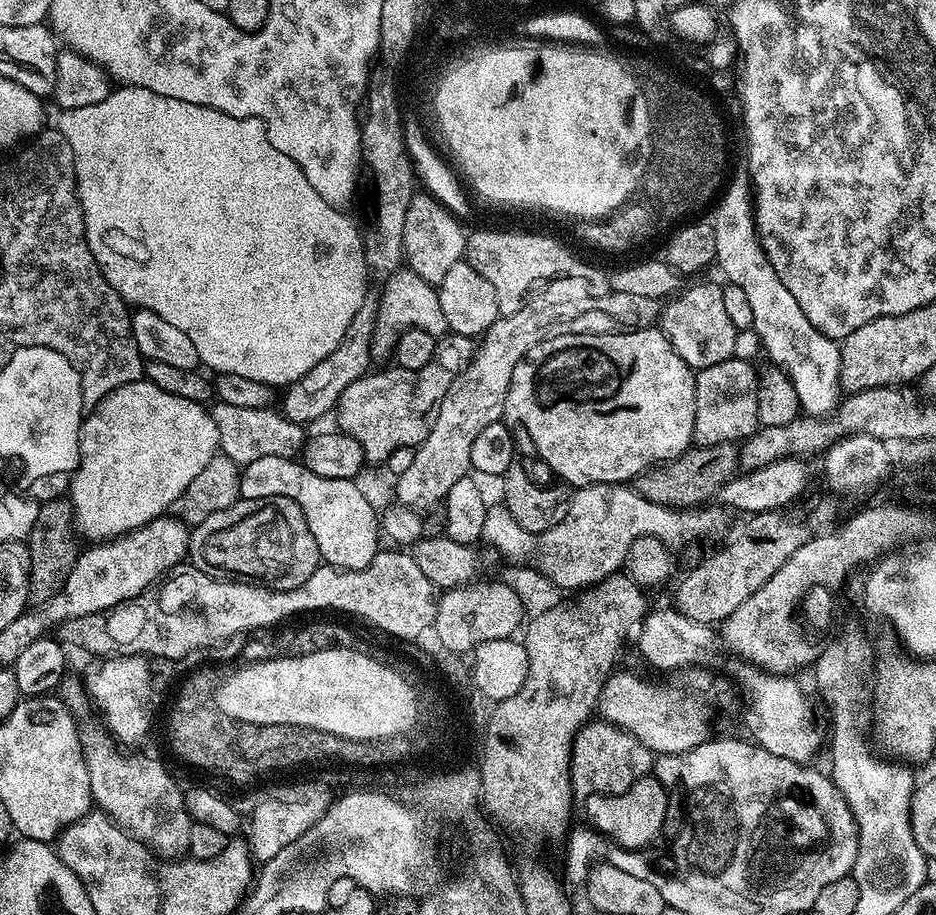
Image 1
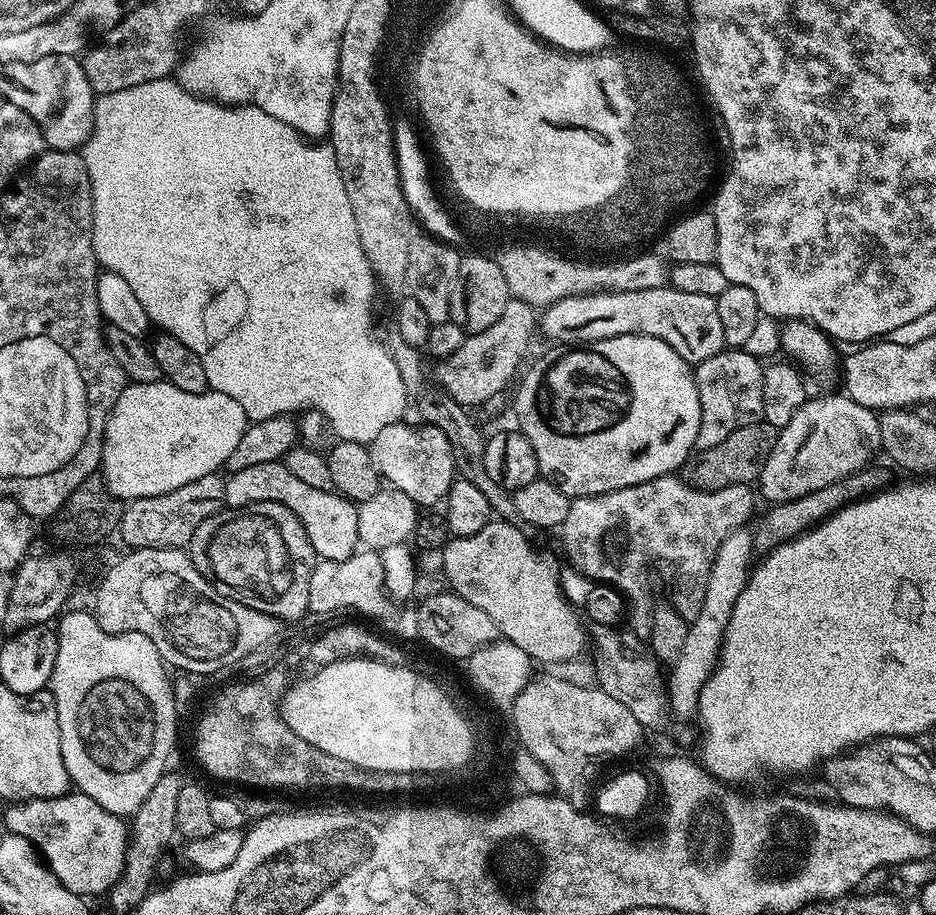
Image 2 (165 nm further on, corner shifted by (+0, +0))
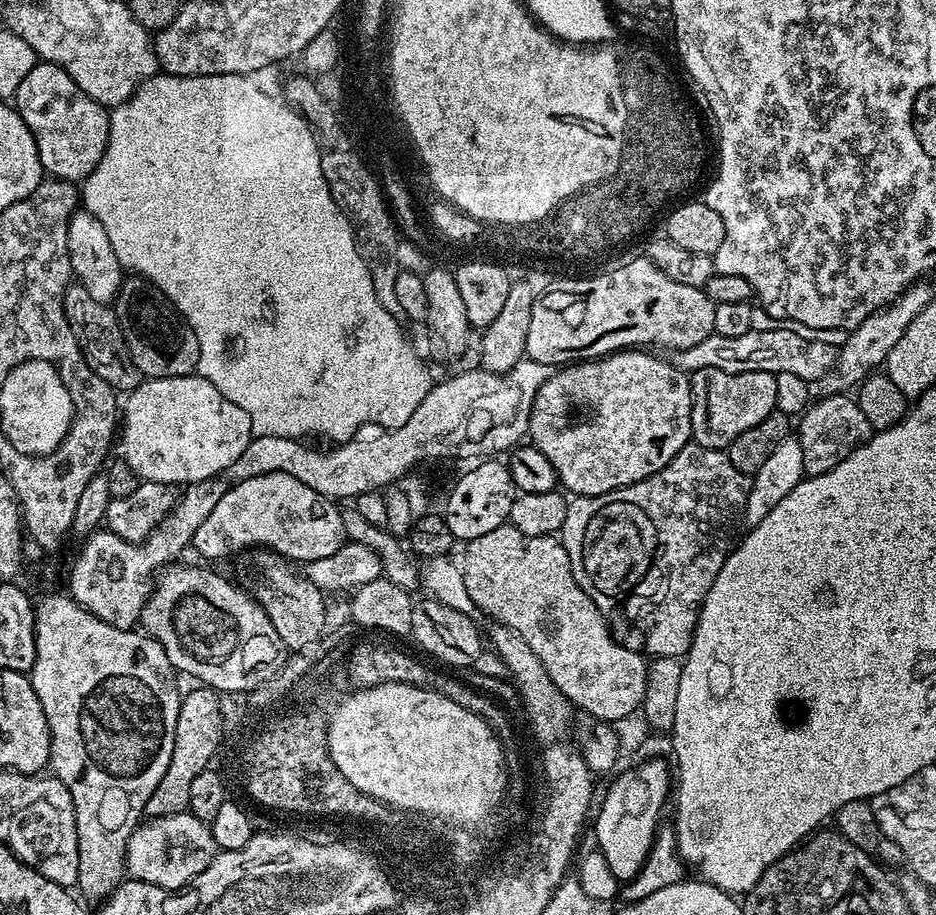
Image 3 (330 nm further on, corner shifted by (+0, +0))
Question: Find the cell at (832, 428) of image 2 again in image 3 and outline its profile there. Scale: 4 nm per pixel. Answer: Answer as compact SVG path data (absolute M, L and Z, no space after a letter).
M851 395L822 397L809 403L798 420L798 437L802 446L805 473L808 476L826 474L859 448L873 432L870 422L866 422L866 414L862 414Z

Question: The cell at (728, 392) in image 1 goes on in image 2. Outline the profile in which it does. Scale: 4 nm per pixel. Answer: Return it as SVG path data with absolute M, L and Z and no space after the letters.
M725 350L706 358L701 364L695 365L696 385L698 386L698 402L700 403L700 421L698 422L698 438L696 439L696 448L699 450L710 450L710 446L718 446L718 442L726 442L726 437L734 434L734 430L742 430L754 422L762 419L764 411L762 410L762 382L764 381L765 365L759 359L744 352L743 350Z

